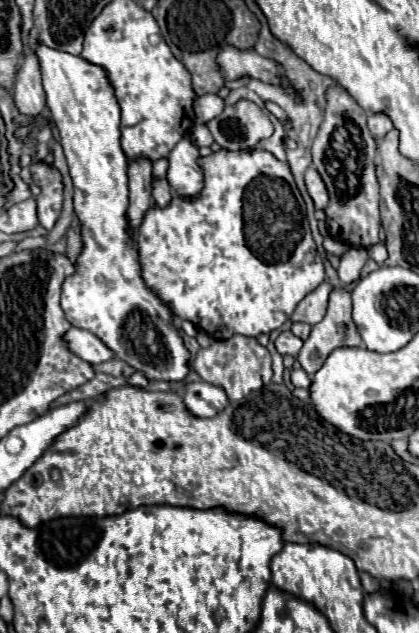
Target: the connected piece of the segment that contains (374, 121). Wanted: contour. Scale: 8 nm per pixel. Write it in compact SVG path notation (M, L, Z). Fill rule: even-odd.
M371 113L367 125L375 137L383 137L387 131L393 129L393 123L389 121L389 117L385 117L385 113Z

